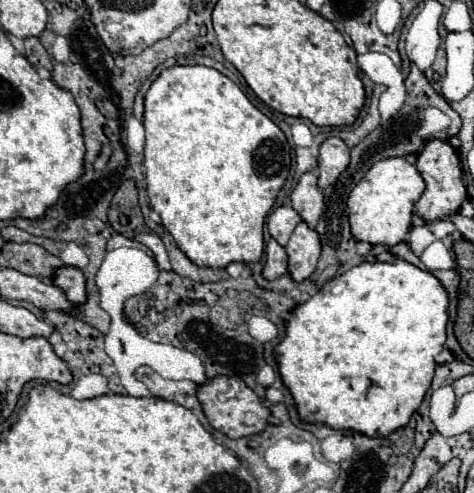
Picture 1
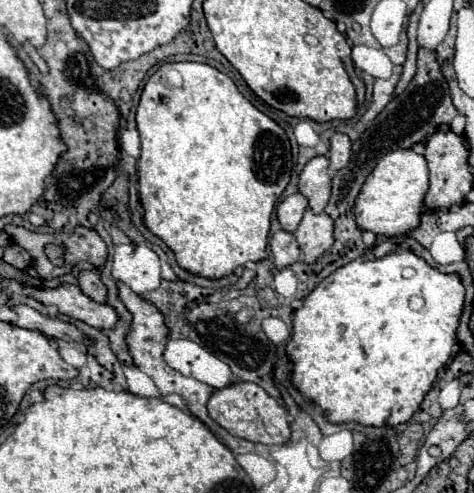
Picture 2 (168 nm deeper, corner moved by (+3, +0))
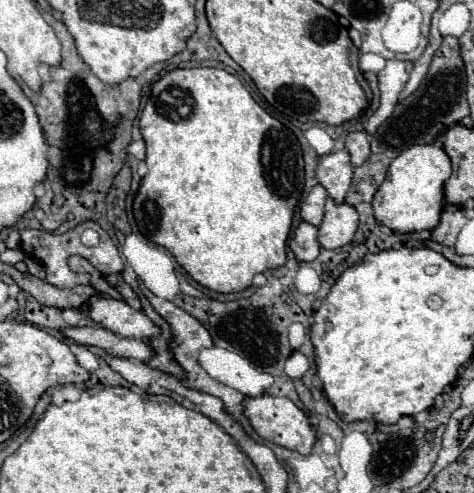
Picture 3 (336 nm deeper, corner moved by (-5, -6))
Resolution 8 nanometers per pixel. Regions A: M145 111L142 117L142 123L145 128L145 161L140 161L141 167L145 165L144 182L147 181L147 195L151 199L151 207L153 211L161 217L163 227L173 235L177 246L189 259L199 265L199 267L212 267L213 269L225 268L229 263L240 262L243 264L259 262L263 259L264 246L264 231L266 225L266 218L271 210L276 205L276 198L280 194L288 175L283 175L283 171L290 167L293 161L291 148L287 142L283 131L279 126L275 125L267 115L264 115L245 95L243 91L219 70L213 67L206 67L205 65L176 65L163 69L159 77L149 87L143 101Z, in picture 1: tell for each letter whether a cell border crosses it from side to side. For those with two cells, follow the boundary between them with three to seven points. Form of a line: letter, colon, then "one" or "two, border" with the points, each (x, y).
A: one

